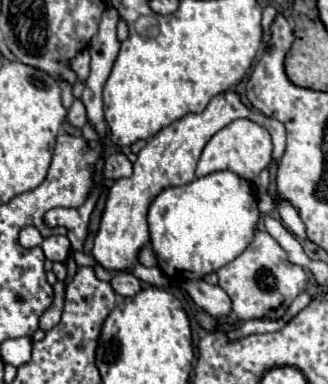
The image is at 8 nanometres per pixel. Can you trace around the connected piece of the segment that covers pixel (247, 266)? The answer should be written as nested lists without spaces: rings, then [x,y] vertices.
[[[257,232],[247,250],[237,256],[233,262],[217,270],[219,286],[229,294],[233,306],[225,318],[229,324],[241,326],[247,320],[269,318],[279,320],[289,304],[307,288],[307,274],[301,266],[295,266],[287,260],[287,252],[267,234]]]

